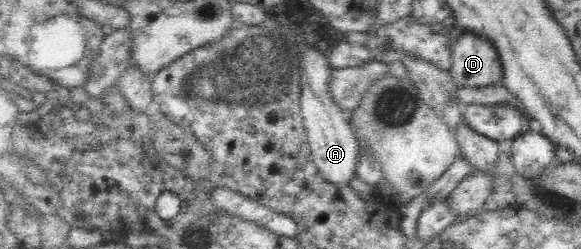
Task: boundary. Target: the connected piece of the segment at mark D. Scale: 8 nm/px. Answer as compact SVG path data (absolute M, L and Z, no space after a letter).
M457 31L451 55L450 74L458 89L466 94L474 87L501 84L503 81L503 67L492 43L484 37L477 37L472 31Z

